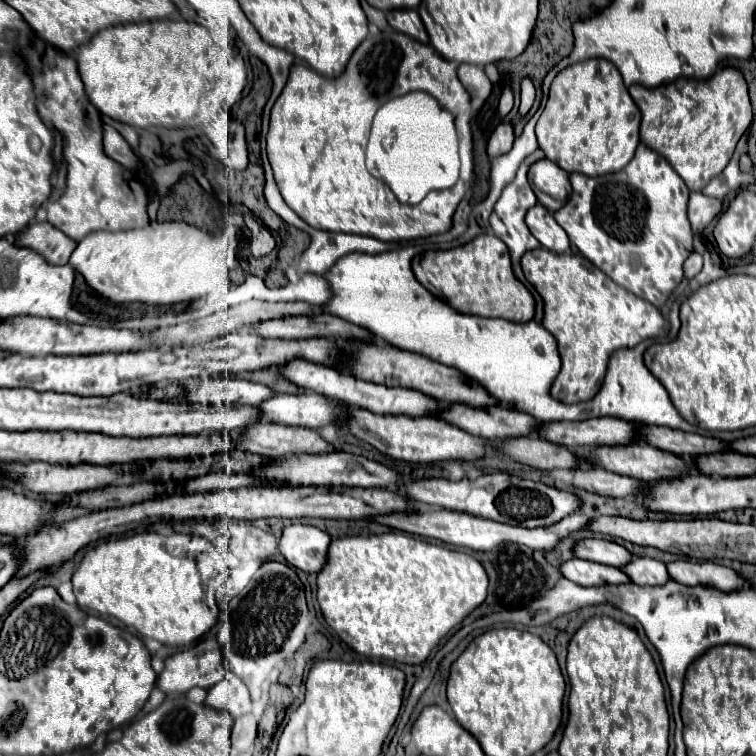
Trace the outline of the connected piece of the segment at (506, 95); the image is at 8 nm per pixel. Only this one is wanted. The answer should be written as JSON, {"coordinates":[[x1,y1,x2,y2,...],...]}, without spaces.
{"coordinates":[[503,88,503,94,499,98,499,116,505,118,511,108,513,108,513,94,509,88]]}

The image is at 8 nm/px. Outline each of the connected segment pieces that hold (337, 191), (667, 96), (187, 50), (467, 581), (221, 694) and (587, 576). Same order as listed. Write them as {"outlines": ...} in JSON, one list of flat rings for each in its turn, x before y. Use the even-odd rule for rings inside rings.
{"outlines":[[[395,30,379,32,377,36,367,36,353,56,349,58,345,72,335,80,325,80,311,68,303,64,293,64,287,84,273,104,271,122,267,132,267,156,273,168,273,176,277,188,287,206,291,206,301,220,317,230,327,232,349,232,349,234,363,234,385,242,395,240,413,240,425,238,433,234,443,234,451,228,451,216,461,202,463,192,467,190,467,182,473,174,473,138,471,138,471,108,469,96,463,84,457,78,457,64,443,60,429,44,421,44,411,36,405,36],[423,90,431,94,443,108,447,108,455,116,457,136,459,136,459,156,461,156,461,178,457,186,449,190,433,190,425,196,423,202,415,206,401,204,395,194,383,184,381,180,373,178,365,168,365,144,369,140,369,130,375,112,379,106,389,102,395,96]],[[723,68,715,72,707,80,691,80,679,78,671,84,663,84,657,88,643,88,639,84,629,86,629,94,637,108,641,110,641,142,655,152,659,152,667,162,675,168,675,172,683,178,689,190,701,192,711,178,723,172,731,154,751,124,751,104,747,96,747,82,735,68]],[[151,20,117,24,99,30,89,42,71,52,89,102,105,116,138,129,187,128,213,122,229,102,229,58,231,50,215,44,211,34,185,20]],[[405,532,345,536,329,544,327,562,317,574,317,600,325,622,355,652,399,664,421,664,439,640,487,596,487,574,469,554,447,550]],[[227,672,221,682,217,682,213,688,207,690,205,704,217,712,229,712,233,718,251,712,249,690,231,672]],[[571,558,559,566,559,572,563,578,579,584,579,586,595,586,595,584,623,584,629,582,619,568,595,564,589,560]]]}

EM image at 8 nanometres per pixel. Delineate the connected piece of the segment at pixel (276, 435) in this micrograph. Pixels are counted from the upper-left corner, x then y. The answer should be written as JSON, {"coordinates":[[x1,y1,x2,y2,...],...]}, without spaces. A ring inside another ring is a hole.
{"coordinates":[[271,422,249,424,243,430,221,432,233,440,233,448,241,452,251,452,259,456,283,456,283,454,315,454,335,450,325,442,317,430,301,426,283,426]]}

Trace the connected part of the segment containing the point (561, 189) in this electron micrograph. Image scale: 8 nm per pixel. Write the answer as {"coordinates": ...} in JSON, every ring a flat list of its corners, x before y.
{"coordinates":[[543,158,529,168,529,180,535,186,537,200,551,212,565,204,571,194,569,174,563,172,557,164]]}

